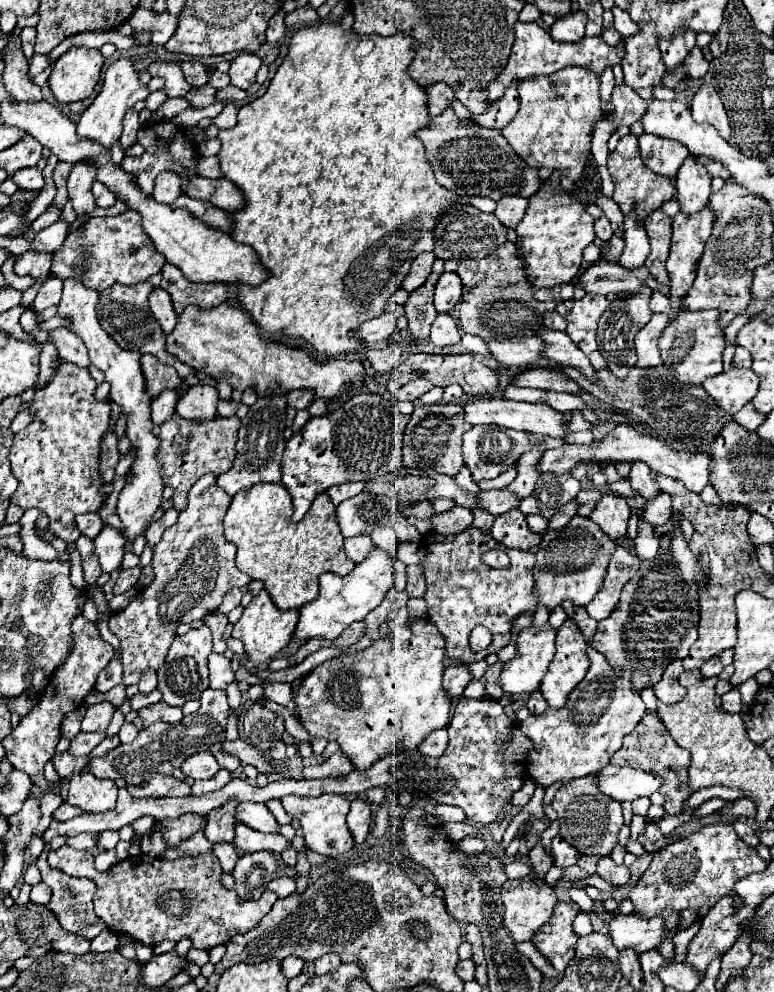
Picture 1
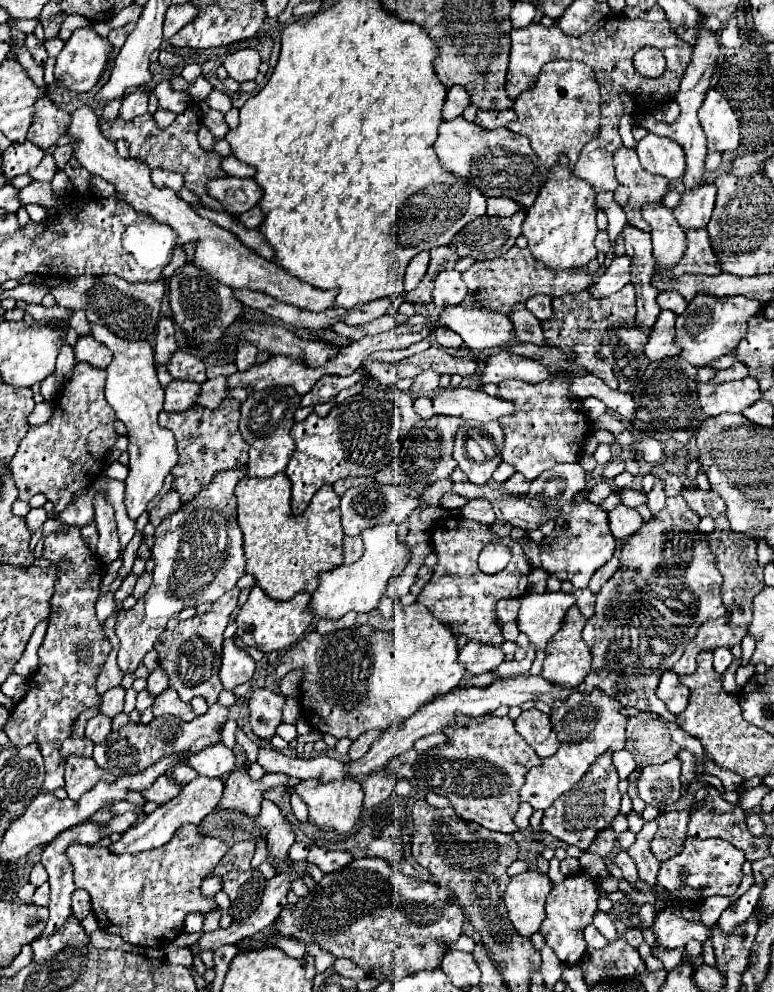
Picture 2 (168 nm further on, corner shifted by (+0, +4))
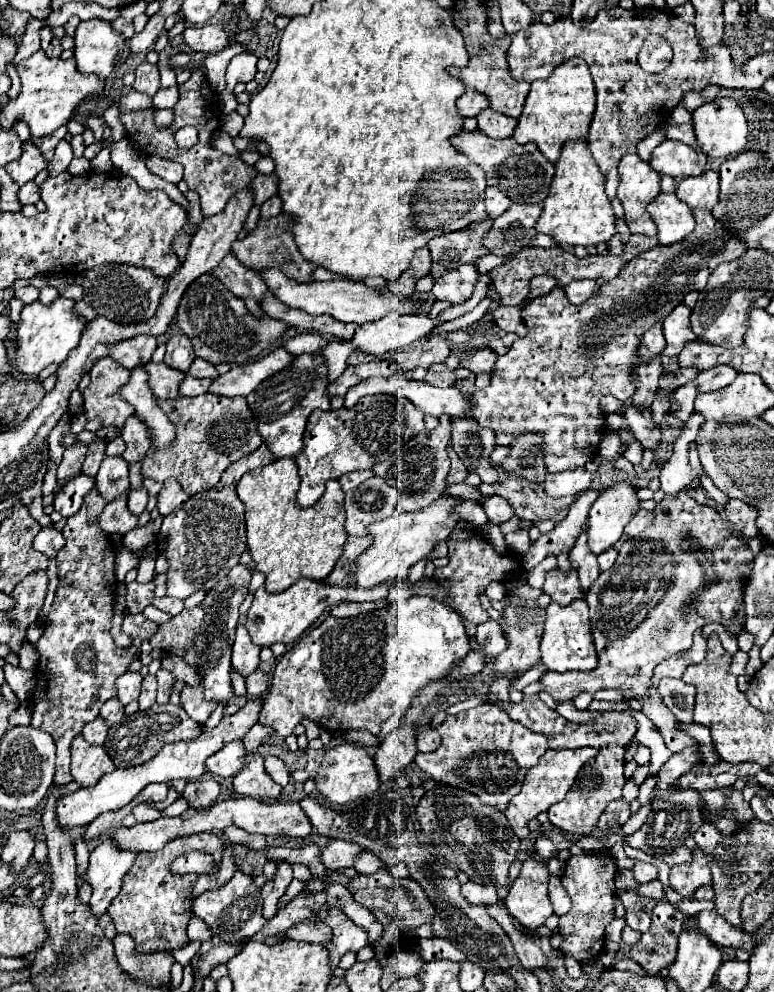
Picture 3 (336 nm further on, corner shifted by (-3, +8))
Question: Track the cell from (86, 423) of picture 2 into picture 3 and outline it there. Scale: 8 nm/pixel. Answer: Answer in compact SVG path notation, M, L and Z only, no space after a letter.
M103 357L93 365L89 373L91 383L83 393L87 421L101 417L103 427L125 425L125 421L135 413L133 405L123 401L123 397L119 395L119 389L127 383L129 375L131 371L113 361L111 357Z

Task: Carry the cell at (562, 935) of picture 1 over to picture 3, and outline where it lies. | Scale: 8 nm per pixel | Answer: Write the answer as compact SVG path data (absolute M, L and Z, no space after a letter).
M579 853L571 855L561 877L573 907L567 915L559 917L559 935L563 937L561 953L587 963L601 955L605 947L605 927L615 919L615 873L617 865L607 853Z

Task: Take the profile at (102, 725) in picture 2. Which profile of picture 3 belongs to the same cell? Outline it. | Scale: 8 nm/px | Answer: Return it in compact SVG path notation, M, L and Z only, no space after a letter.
M117 697L109 699L109 701L103 703L103 707L101 707L101 717L107 721L107 725L119 723L119 721L123 719L123 715L125 715L125 707L123 707L123 703L121 703Z

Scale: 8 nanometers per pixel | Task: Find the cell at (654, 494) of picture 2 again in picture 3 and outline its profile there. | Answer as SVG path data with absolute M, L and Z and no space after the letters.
M693 413L689 421L681 427L681 435L675 441L673 455L661 467L661 491L673 495L683 489L697 489L701 485L699 473L689 465L689 445L695 441L695 435L703 421L705 419L699 413Z

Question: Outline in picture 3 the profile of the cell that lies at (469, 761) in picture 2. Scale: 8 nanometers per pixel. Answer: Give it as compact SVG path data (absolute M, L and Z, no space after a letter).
M479 705L457 715L449 715L437 729L443 745L433 753L417 753L415 765L433 781L475 793L485 805L505 811L513 795L519 793L525 773L549 749L543 733L535 733L525 725L513 721L503 709L495 705Z

